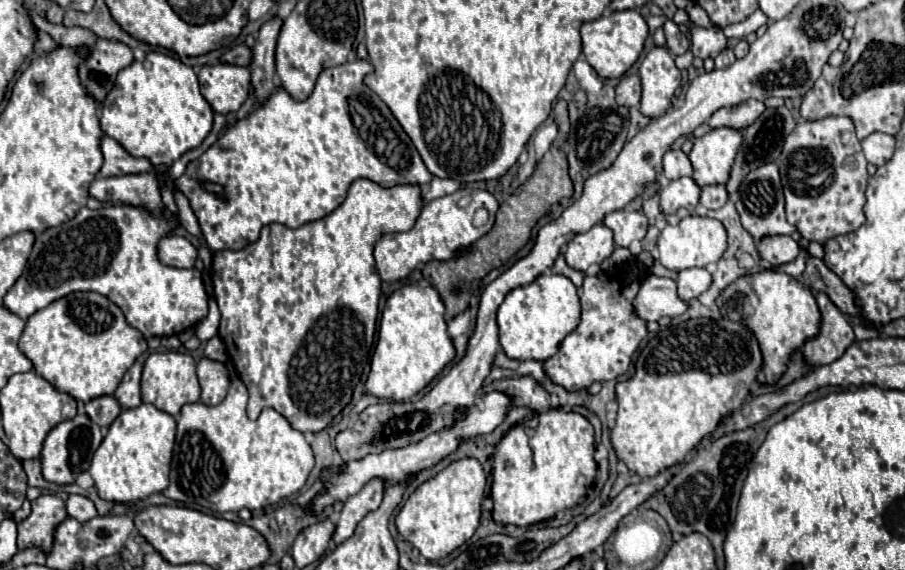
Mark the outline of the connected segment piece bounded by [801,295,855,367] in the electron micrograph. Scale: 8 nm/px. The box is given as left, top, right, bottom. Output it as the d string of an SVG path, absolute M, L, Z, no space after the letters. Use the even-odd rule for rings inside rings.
M817 295L817 305L821 311L819 335L807 339L801 347L803 359L809 367L821 367L839 359L845 349L855 341L851 323L827 299L827 295Z

